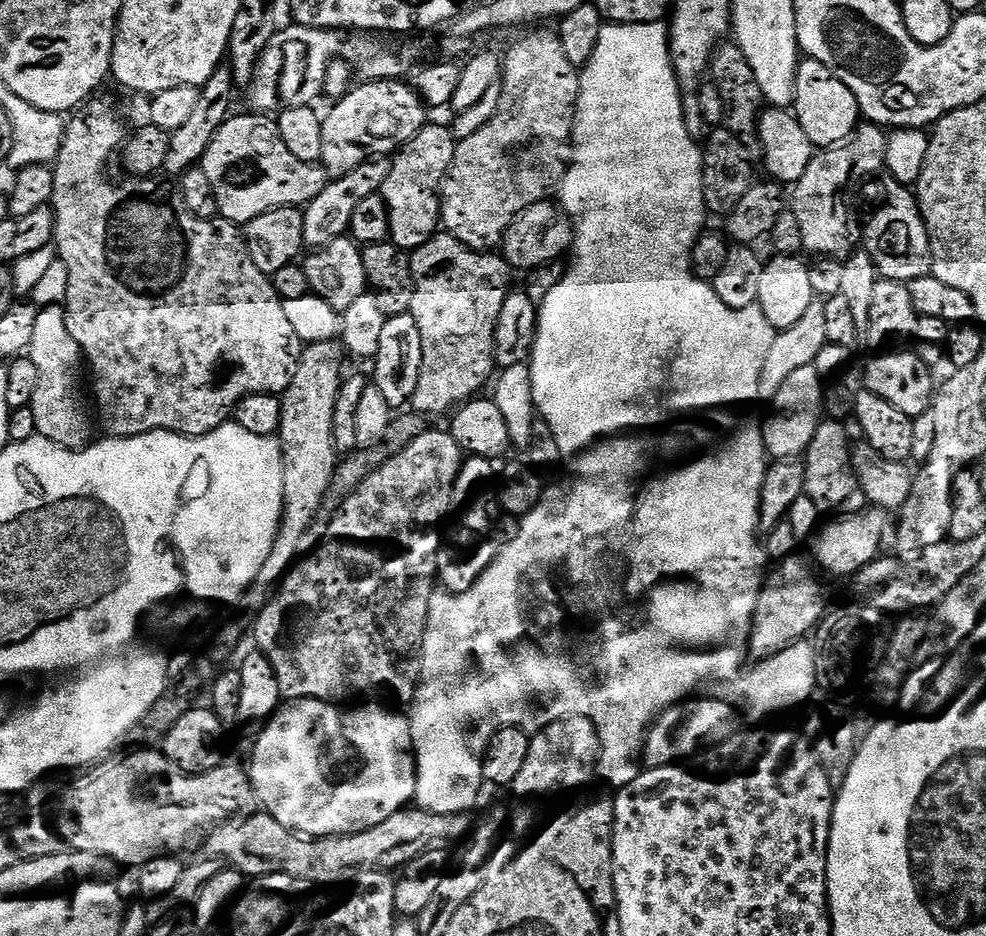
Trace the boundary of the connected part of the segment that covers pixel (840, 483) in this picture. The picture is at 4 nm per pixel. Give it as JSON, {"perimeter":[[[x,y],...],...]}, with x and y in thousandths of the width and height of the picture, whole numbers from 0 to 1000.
{"perimeter":[[[837,448],[830,455],[826,464],[826,472],[822,472],[817,486],[814,488],[815,501],[817,502],[817,519],[815,529],[809,531],[805,541],[799,547],[798,557],[805,562],[806,573],[809,577],[816,577],[823,574],[823,571],[831,561],[830,546],[844,547],[840,549],[863,549],[866,547],[875,547],[878,542],[876,525],[872,522],[872,516],[868,510],[868,503],[864,501],[864,479],[862,478],[862,467],[860,458],[851,449]]]}

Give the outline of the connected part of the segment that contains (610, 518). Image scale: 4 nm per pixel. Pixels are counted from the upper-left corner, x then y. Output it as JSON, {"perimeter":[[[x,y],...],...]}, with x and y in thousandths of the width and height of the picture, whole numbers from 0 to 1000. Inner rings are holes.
{"perimeter":[[[669,22],[667,25],[614,25],[613,29],[608,34],[606,46],[602,51],[602,57],[599,59],[598,66],[593,68],[589,76],[587,105],[583,118],[583,132],[580,136],[582,159],[580,170],[577,172],[576,181],[572,185],[572,189],[566,202],[566,210],[568,209],[568,214],[566,213],[567,219],[569,223],[575,228],[580,237],[581,260],[578,266],[578,275],[580,274],[580,276],[576,278],[577,282],[575,283],[574,292],[570,299],[568,299],[546,325],[544,366],[540,369],[540,378],[538,381],[544,438],[547,448],[552,449],[554,455],[558,455],[558,459],[562,459],[562,468],[566,468],[568,490],[574,497],[574,500],[576,496],[576,514],[574,514],[573,517],[564,517],[561,521],[559,518],[559,520],[553,525],[552,529],[548,532],[548,540],[542,545],[534,547],[526,557],[527,569],[525,569],[524,573],[522,569],[522,572],[516,576],[505,596],[485,619],[483,619],[481,626],[477,626],[477,630],[463,634],[442,630],[438,634],[438,638],[436,639],[436,652],[434,653],[434,668],[432,669],[432,677],[430,678],[430,698],[428,699],[426,732],[422,734],[422,745],[419,746],[416,753],[418,801],[422,809],[422,848],[420,851],[420,859],[421,862],[430,868],[439,868],[440,870],[478,869],[478,863],[482,861],[483,854],[487,850],[487,838],[490,839],[492,837],[492,831],[489,827],[491,802],[497,793],[497,788],[501,788],[501,784],[510,778],[527,778],[530,782],[543,784],[549,782],[554,776],[561,774],[563,769],[572,769],[575,765],[589,765],[590,767],[594,767],[603,776],[604,783],[609,790],[609,809],[604,812],[604,825],[606,829],[610,829],[610,831],[621,841],[621,844],[628,844],[639,840],[639,835],[643,835],[643,831],[649,828],[651,821],[647,815],[647,809],[650,807],[653,797],[653,788],[656,786],[657,780],[660,778],[661,772],[664,771],[666,765],[670,765],[676,756],[682,756],[686,752],[692,752],[694,749],[709,745],[711,741],[725,741],[727,745],[736,746],[739,752],[749,757],[754,764],[756,761],[763,769],[779,769],[782,765],[789,764],[790,761],[799,761],[802,756],[809,755],[810,752],[812,752],[812,754],[818,753],[830,735],[828,730],[828,713],[826,712],[826,694],[824,693],[823,687],[812,686],[803,688],[797,694],[793,694],[781,703],[766,706],[766,708],[762,710],[764,714],[755,714],[755,705],[757,706],[756,698],[752,696],[752,693],[751,698],[749,694],[742,689],[749,679],[751,683],[758,682],[763,675],[765,652],[769,647],[771,629],[775,627],[775,621],[777,619],[777,610],[775,611],[777,591],[772,574],[767,574],[767,568],[769,569],[769,565],[771,564],[771,525],[773,524],[773,511],[775,510],[775,502],[777,499],[777,484],[775,481],[775,464],[769,449],[767,453],[767,449],[763,444],[741,444],[738,440],[755,440],[770,425],[771,405],[775,402],[775,392],[780,392],[781,386],[779,379],[781,378],[781,370],[787,360],[788,351],[783,350],[781,344],[777,344],[777,335],[773,335],[773,331],[769,327],[761,329],[741,329],[740,327],[736,327],[736,323],[732,323],[732,318],[728,318],[725,307],[723,307],[719,300],[710,299],[703,293],[701,285],[702,265],[706,262],[707,254],[713,249],[716,241],[714,237],[716,233],[718,233],[714,207],[713,159],[709,156],[705,146],[696,139],[694,126],[695,110],[694,105],[692,105],[690,100],[692,90],[686,81],[686,76],[683,75],[682,63],[677,51],[678,42],[680,32],[674,22]]]}

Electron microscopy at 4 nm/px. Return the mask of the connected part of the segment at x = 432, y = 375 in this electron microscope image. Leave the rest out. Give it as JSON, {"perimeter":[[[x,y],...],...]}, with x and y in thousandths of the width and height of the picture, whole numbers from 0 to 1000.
{"perimeter":[[[443,250],[427,265],[417,270],[418,279],[418,331],[417,338],[428,361],[428,395],[424,412],[416,432],[423,440],[441,447],[449,440],[457,441],[475,431],[491,415],[491,409],[500,405],[503,388],[503,345],[505,335],[517,311],[515,291],[517,283],[510,272],[498,268],[483,269],[474,265],[465,254]]]}

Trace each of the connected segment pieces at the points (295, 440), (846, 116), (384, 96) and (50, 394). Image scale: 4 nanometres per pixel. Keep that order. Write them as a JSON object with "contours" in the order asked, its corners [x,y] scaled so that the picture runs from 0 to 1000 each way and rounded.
{"contours":[[[[332,363],[331,365],[311,369],[304,380],[304,390],[298,400],[298,408],[294,408],[294,412],[286,421],[287,433],[282,469],[284,471],[284,480],[286,481],[286,528],[288,529],[288,544],[284,550],[284,565],[280,567],[280,574],[278,575],[278,581],[274,588],[274,592],[270,596],[270,600],[266,600],[266,609],[262,609],[262,618],[247,631],[245,638],[245,645],[248,645],[252,650],[257,650],[257,652],[263,652],[271,647],[273,641],[276,640],[278,634],[281,631],[284,621],[292,614],[294,608],[301,601],[302,595],[305,593],[302,583],[305,581],[306,574],[310,571],[310,566],[314,563],[314,558],[318,558],[318,549],[323,545],[323,541],[327,541],[327,532],[331,532],[331,519],[335,519],[335,511],[339,511],[339,502],[341,501],[341,493],[343,490],[341,473],[339,472],[339,438],[343,434],[343,429],[347,422],[347,416],[345,416],[345,376],[347,380],[346,369],[340,363]]],[[[818,62],[812,63],[807,72],[807,106],[805,123],[808,130],[817,139],[817,147],[829,159],[847,158],[860,149],[869,132],[873,131],[872,114],[862,100],[862,96],[834,66],[826,66]]],[[[403,83],[362,89],[356,98],[352,98],[346,107],[336,112],[337,116],[333,121],[331,119],[328,121],[325,175],[334,193],[355,186],[355,182],[372,175],[375,171],[397,168],[405,162],[412,152],[419,150],[430,138],[430,134],[435,131],[435,116],[423,101],[421,93],[417,89],[409,90],[410,88],[409,84]]],[[[51,326],[39,332],[39,344],[34,344],[34,361],[27,379],[38,391],[38,415],[33,419],[31,437],[34,442],[37,465],[47,468],[64,479],[80,481],[94,473],[93,449],[81,420],[81,405],[87,402],[87,386],[75,357],[67,348],[64,328]]]]}

